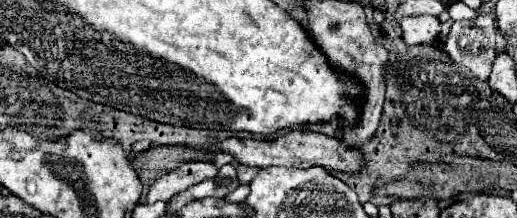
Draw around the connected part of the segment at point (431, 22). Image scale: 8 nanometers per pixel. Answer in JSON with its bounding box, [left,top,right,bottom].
[400,16,440,44]

